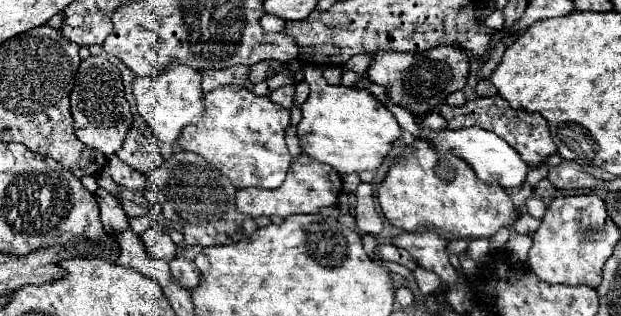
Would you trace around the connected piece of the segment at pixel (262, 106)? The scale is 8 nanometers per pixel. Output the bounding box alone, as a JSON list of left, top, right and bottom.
[176,86,292,188]

